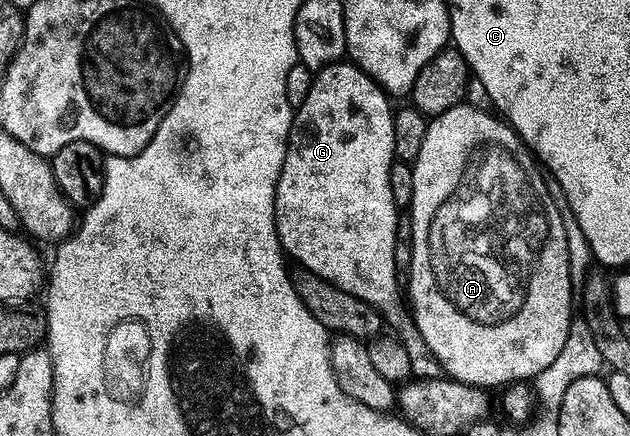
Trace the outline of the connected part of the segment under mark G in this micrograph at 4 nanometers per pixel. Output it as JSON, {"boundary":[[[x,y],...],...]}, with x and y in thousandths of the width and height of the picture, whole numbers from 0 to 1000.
{"boundary":[[[557,142],[521,147],[497,172],[492,216],[486,216],[486,234],[479,234],[479,243],[468,250],[463,271],[463,296],[457,300],[457,342],[454,344],[454,362],[448,372],[448,390],[438,429],[438,534],[444,548],[446,571],[462,594],[465,587],[470,594],[468,603],[475,612],[490,615],[498,628],[517,638],[517,647],[549,665],[549,674],[562,674],[562,683],[575,683],[575,693],[581,693],[603,718],[605,727],[613,736],[614,750],[617,743],[622,750],[617,755],[633,771],[637,784],[644,794],[644,803],[651,812],[651,849],[659,869],[695,872],[706,860],[705,842],[698,837],[698,826],[686,810],[683,794],[676,794],[676,775],[670,775],[670,757],[663,757],[652,713],[644,704],[643,681],[632,656],[627,654],[625,569],[632,479],[625,454],[621,450],[619,431],[619,394],[625,369],[625,280],[622,278],[625,248],[624,241],[619,243],[616,236],[619,236],[619,229],[610,204],[595,183],[589,183],[573,156],[567,156]]]}

